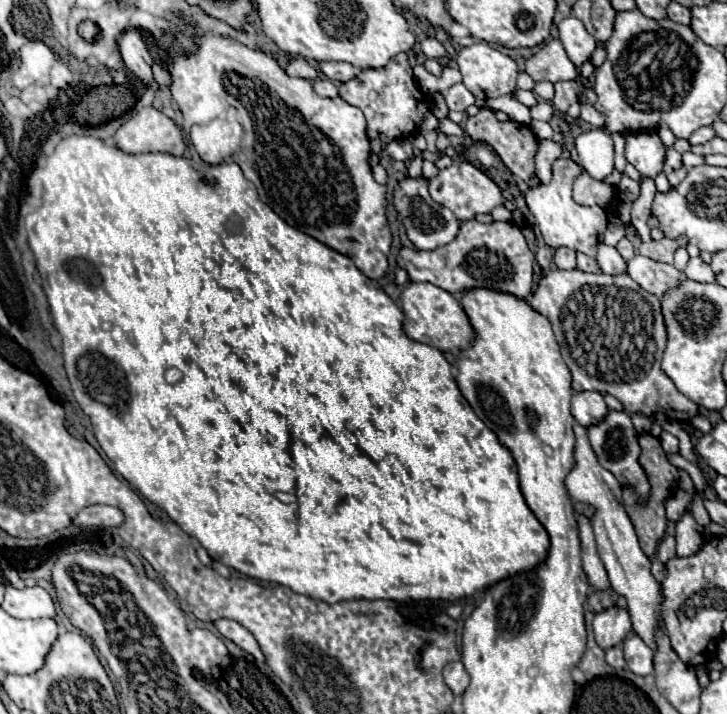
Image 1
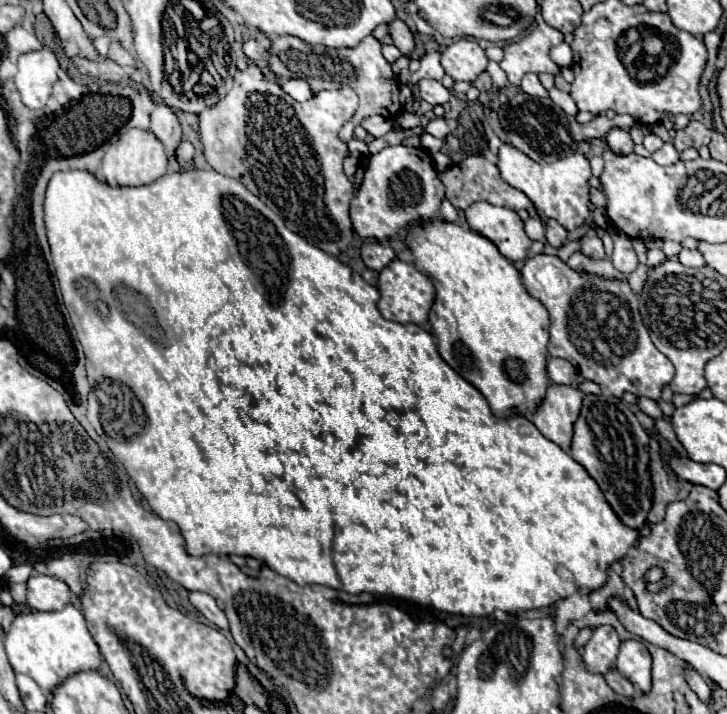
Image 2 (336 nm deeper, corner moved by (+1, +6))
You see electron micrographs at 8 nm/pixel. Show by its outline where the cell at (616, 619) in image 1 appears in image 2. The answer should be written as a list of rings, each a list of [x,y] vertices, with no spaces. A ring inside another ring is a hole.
[[[599,626],[593,630],[591,640],[583,648],[583,664],[591,674],[605,674],[613,668],[619,654],[619,636],[611,626]]]

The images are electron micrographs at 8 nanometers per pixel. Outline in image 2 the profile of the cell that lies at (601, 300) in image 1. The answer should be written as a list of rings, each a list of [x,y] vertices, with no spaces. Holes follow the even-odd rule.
[[[549,254],[527,258],[521,276],[527,292],[549,310],[551,338],[547,352],[551,356],[571,360],[579,374],[583,372],[583,378],[601,386],[603,396],[621,398],[623,392],[633,392],[651,400],[661,398],[661,388],[671,382],[675,368],[653,346],[639,316],[639,298],[627,282],[569,270],[563,260]]]

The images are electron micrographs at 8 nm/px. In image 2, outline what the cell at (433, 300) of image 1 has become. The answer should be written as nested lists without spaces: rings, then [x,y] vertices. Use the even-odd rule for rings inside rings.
[[[391,260],[381,272],[379,272],[379,282],[377,282],[377,290],[381,294],[377,308],[381,312],[383,318],[393,320],[393,322],[413,322],[413,324],[423,324],[427,320],[429,308],[433,304],[435,298],[435,290],[433,290],[433,282],[421,274],[413,264],[403,262],[403,260]]]

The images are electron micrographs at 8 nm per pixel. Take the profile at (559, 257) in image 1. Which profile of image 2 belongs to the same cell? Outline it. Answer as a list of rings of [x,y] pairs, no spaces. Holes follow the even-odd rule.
[[[547,220],[547,242],[555,248],[559,248],[567,240],[567,230],[557,220]]]

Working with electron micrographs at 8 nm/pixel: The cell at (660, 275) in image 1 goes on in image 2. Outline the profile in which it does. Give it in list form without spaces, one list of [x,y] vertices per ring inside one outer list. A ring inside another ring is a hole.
[[[609,228],[609,234],[615,242],[615,250],[613,250],[613,256],[611,256],[613,266],[623,274],[631,274],[639,264],[635,250],[631,246],[631,238],[627,234],[621,234],[621,230],[617,230],[617,228]]]

